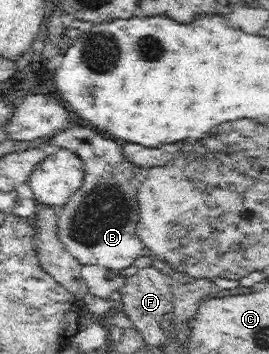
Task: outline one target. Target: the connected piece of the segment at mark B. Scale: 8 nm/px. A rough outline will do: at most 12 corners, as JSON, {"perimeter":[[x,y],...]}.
{"perimeter":[[66,128],[46,148],[83,163],[59,240],[80,264],[123,272],[135,228],[147,171],[122,142]]}

